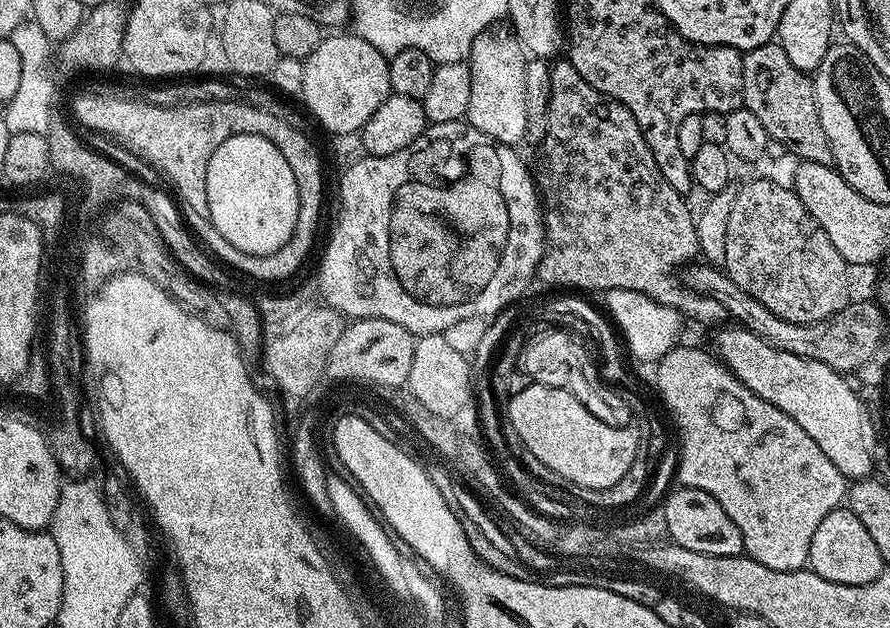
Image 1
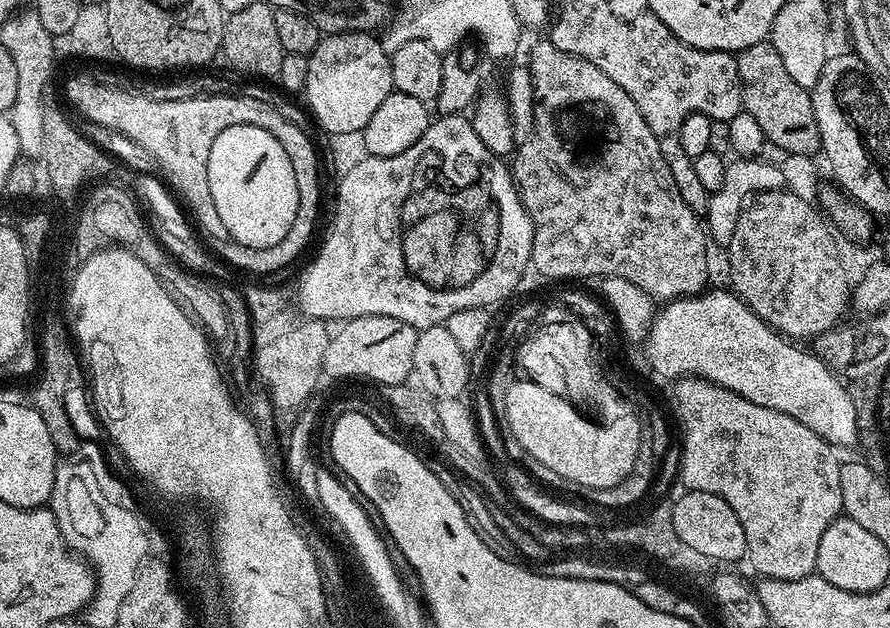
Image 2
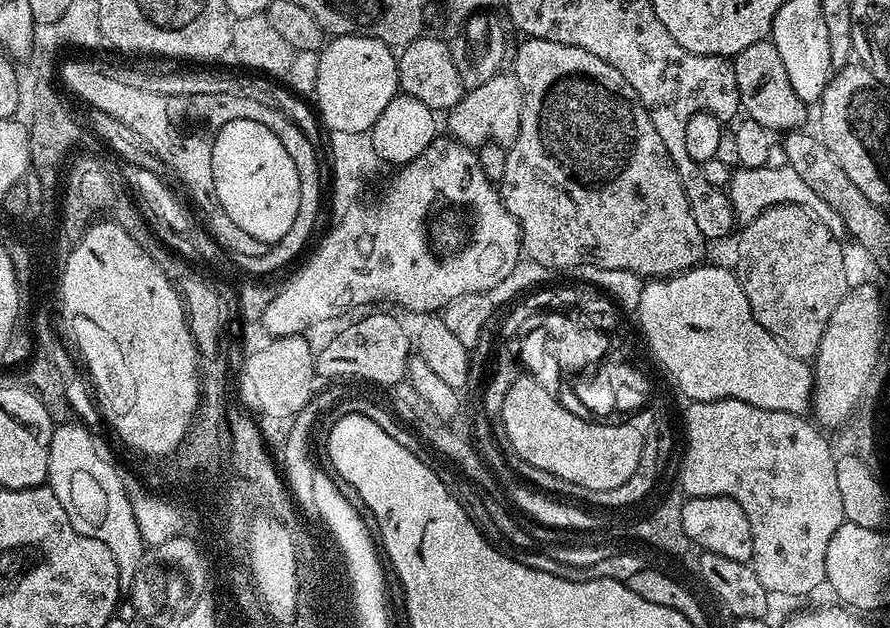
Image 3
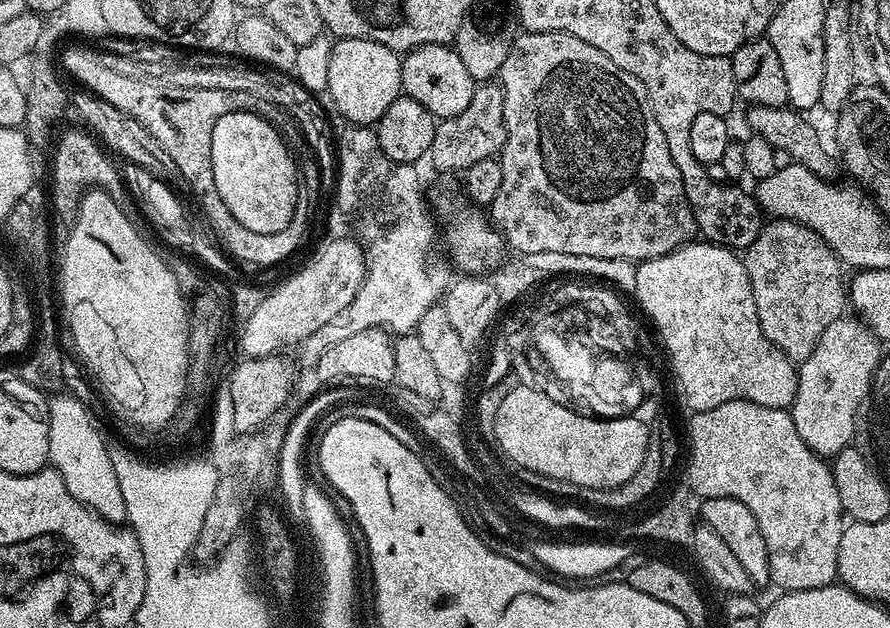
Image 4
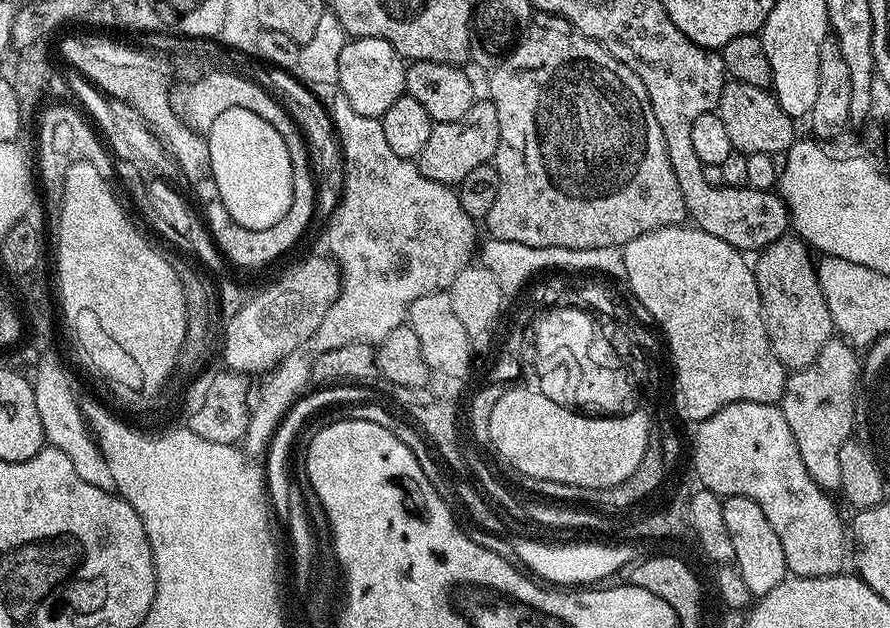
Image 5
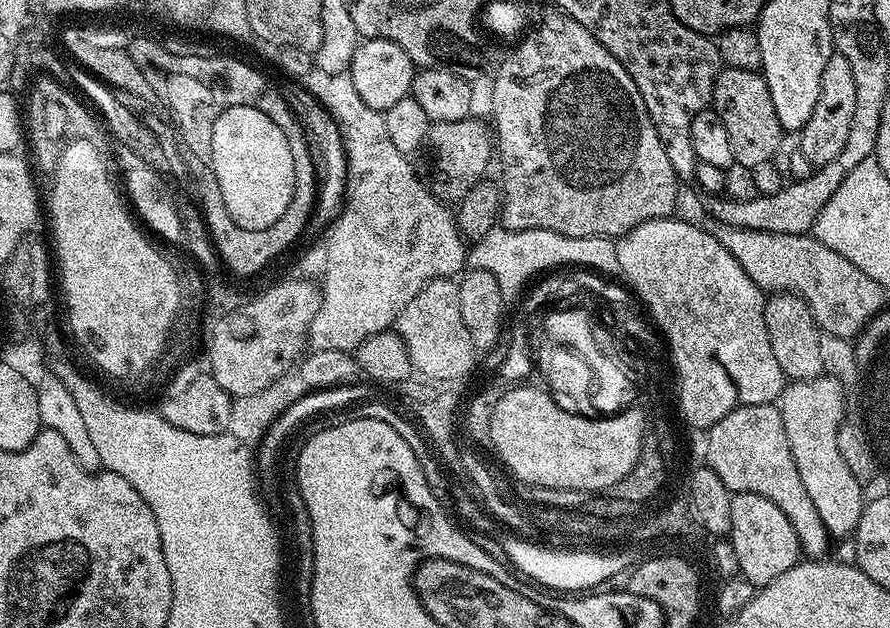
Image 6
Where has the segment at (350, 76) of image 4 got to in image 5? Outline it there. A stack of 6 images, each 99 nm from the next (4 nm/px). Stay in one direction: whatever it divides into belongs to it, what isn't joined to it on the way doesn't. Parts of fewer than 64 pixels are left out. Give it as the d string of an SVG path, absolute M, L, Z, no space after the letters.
M358 36L349 39L338 58L338 88L350 102L352 112L379 118L386 114L386 110L390 110L390 106L394 106L399 96L405 95L405 71L404 57L394 50L394 46L390 46L388 40Z

